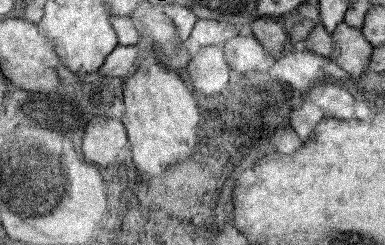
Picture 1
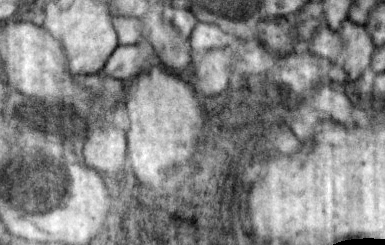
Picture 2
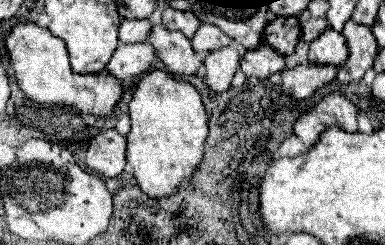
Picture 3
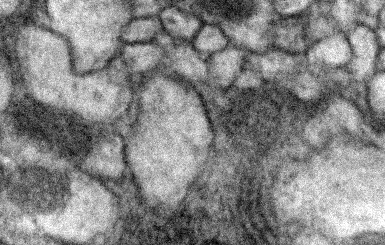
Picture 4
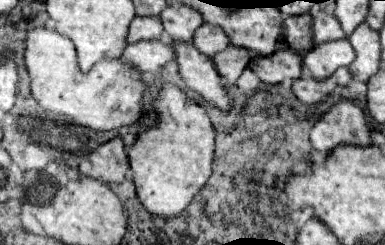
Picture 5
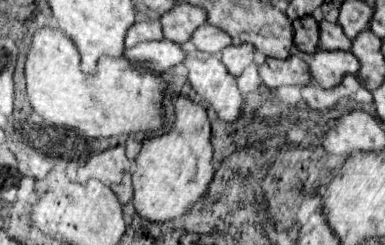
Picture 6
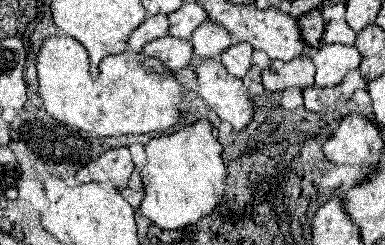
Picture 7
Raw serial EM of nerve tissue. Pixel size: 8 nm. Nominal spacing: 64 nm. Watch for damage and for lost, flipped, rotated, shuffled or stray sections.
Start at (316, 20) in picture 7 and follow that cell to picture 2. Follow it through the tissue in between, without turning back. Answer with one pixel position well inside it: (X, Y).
(277, 33)

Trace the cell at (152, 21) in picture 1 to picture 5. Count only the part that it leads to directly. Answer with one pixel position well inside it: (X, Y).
(196, 70)

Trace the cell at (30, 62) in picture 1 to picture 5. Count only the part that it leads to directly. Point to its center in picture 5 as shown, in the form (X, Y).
(111, 96)

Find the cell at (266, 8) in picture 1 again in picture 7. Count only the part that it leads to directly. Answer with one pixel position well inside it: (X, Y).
(307, 2)

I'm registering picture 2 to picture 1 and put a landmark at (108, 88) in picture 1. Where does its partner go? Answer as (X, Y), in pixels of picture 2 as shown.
(109, 92)

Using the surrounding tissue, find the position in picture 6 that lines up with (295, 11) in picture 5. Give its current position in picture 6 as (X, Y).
(296, 15)

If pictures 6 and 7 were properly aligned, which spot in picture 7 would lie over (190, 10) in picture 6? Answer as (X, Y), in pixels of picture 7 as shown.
(190, 7)

